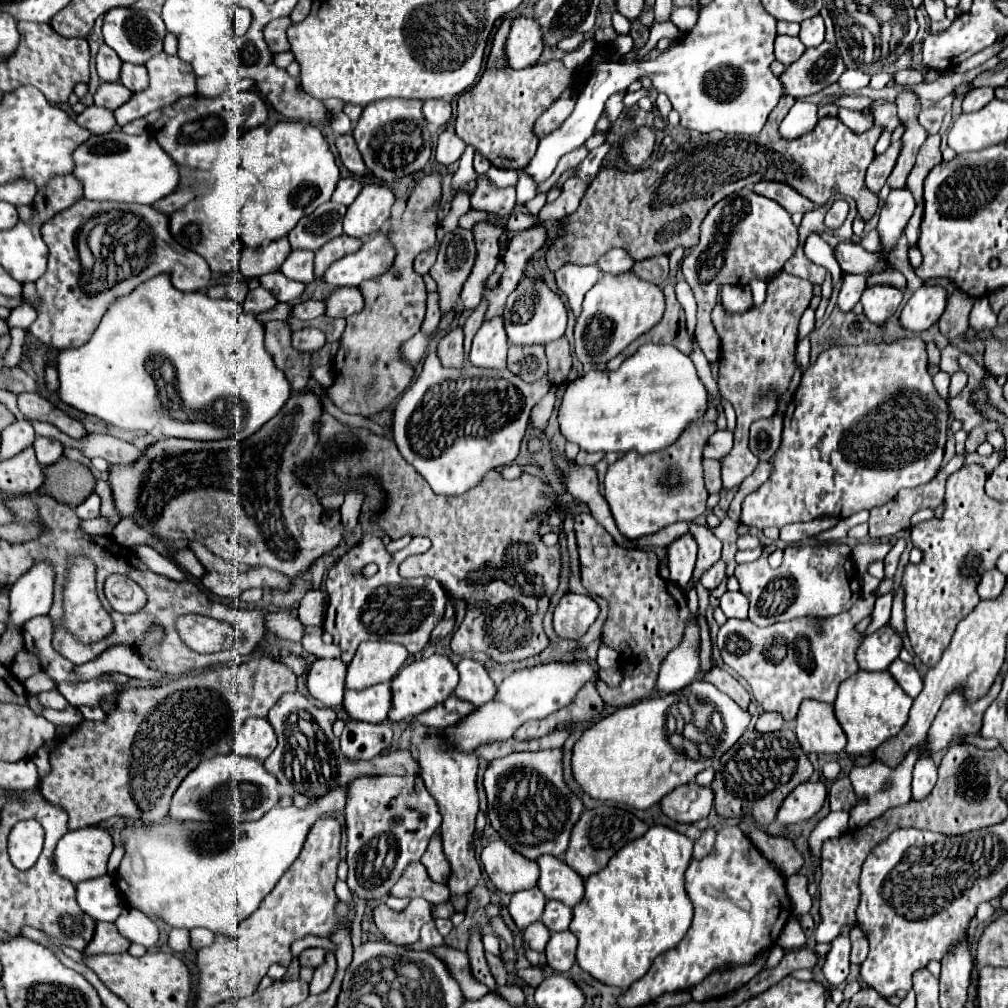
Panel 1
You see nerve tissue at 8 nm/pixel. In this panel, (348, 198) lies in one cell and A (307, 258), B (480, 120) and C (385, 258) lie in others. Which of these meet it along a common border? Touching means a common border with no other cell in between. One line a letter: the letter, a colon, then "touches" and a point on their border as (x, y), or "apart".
A: apart
B: apart
C: apart

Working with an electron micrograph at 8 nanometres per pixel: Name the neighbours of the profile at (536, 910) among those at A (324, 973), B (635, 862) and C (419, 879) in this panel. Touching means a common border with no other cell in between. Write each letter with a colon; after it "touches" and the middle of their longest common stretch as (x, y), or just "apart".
A: apart
B: apart
C: apart

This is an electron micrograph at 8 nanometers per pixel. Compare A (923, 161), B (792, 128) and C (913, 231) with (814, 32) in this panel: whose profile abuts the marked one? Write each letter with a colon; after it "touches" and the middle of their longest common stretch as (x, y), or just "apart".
A: apart
B: apart
C: apart

